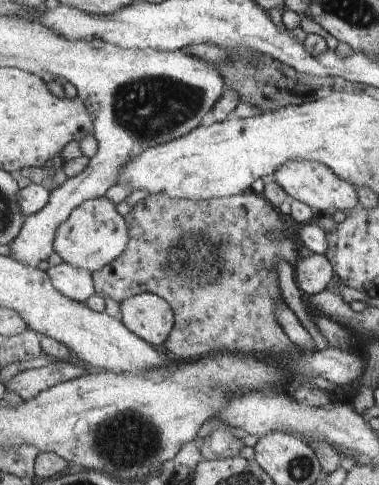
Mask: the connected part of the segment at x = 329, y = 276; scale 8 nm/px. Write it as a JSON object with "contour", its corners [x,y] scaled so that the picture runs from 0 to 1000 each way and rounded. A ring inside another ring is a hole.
{"contour":[[[836,522],[792,530],[773,557],[786,596],[807,612],[860,598],[887,565],[876,540],[855,524]]]}

